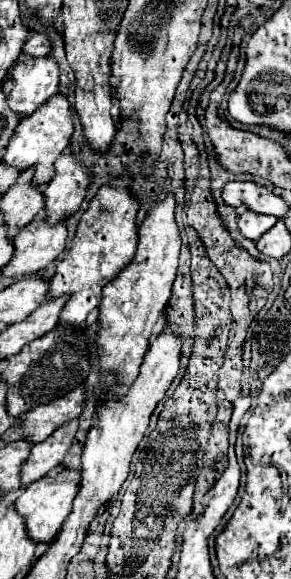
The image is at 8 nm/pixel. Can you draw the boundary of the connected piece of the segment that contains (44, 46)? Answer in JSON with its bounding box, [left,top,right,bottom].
[24,32,50,58]

